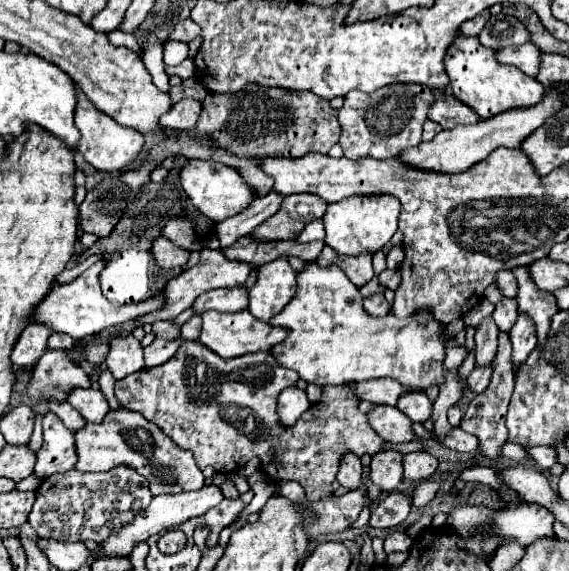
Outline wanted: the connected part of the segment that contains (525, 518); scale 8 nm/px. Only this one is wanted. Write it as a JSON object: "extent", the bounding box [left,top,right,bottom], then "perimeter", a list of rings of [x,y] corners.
{"extent":[447,503,553,555],"perimeter":[[[527,503],[521,505],[517,509],[487,509],[487,507],[459,507],[453,509],[449,515],[447,525],[451,527],[451,531],[457,531],[457,535],[461,535],[461,547],[465,547],[467,551],[477,551],[477,555],[493,555],[493,547],[497,547],[497,543],[501,543],[501,539],[517,539],[523,547],[527,547],[529,543],[533,543],[537,537],[553,537],[553,513],[541,505],[535,503]]]}

